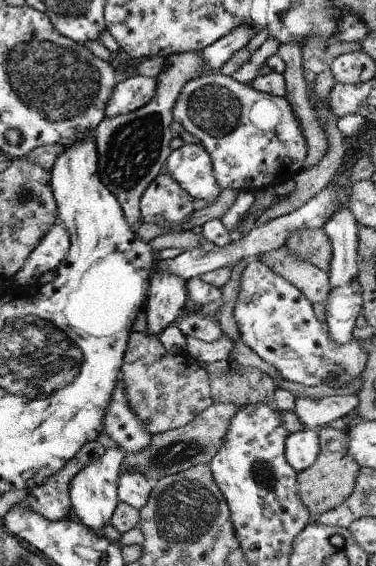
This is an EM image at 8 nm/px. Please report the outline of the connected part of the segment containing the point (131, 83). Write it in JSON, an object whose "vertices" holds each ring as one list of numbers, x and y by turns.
{"vertices":[[136,74,115,84,105,105,105,117,125,115,149,103,155,95,157,81]]}

